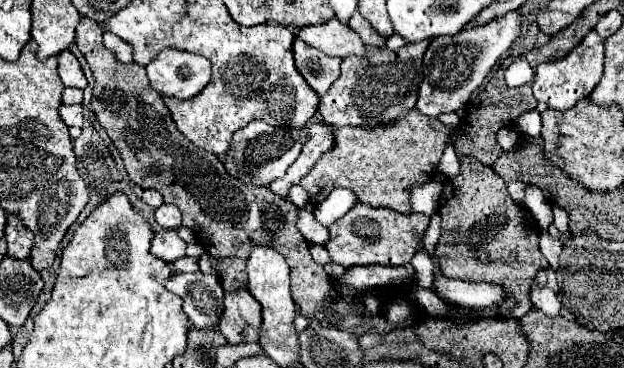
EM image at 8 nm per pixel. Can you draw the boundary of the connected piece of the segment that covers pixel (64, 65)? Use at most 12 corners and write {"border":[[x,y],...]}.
{"border":[[69,50],[59,54],[59,76],[65,86],[83,90],[87,78]]}

